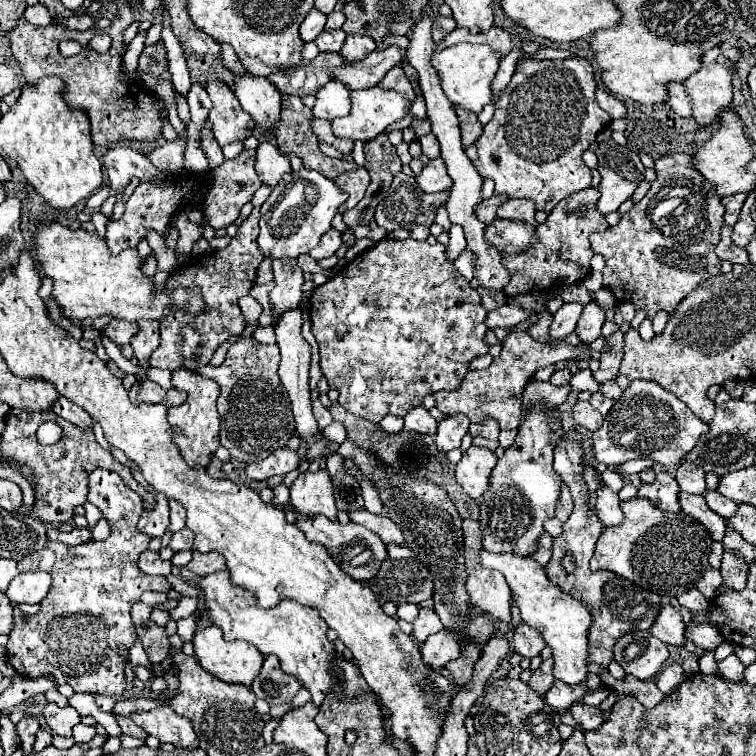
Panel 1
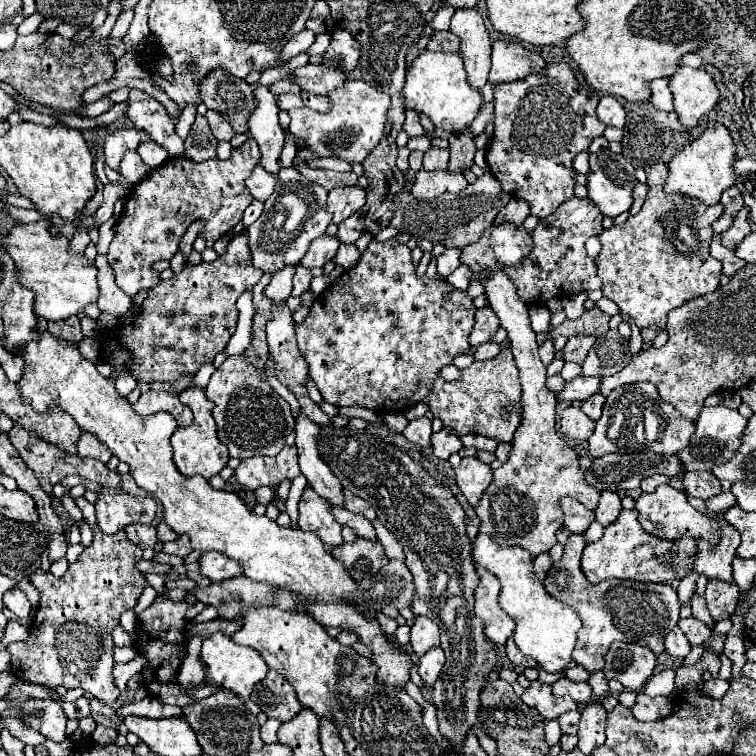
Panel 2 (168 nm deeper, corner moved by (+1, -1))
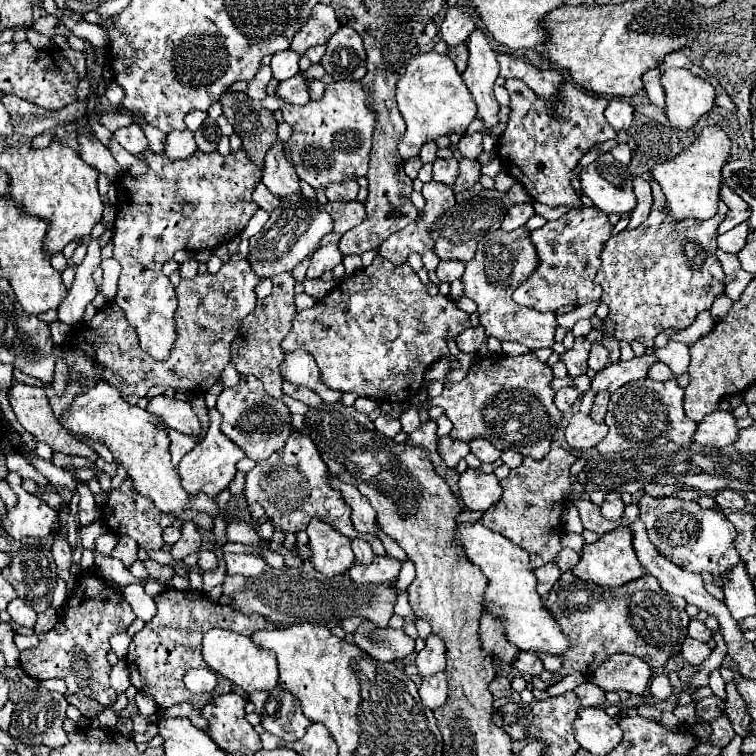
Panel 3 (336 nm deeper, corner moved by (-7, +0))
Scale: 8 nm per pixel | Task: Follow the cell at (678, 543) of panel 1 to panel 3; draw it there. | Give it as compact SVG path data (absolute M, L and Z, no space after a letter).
M619 526L619 528L603 534L595 544L585 544L585 548L581 552L581 560L573 568L573 574L579 576L581 580L595 582L603 588L615 588L629 580L637 580L637 578L645 576L647 570L639 564L639 560L635 556L635 550L631 544L631 528Z

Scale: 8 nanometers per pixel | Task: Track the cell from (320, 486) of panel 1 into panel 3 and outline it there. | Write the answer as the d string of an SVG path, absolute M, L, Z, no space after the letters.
M315 518L307 524L307 534L313 552L311 562L317 572L325 576L337 576L355 564L351 540L341 532L335 532L331 524Z

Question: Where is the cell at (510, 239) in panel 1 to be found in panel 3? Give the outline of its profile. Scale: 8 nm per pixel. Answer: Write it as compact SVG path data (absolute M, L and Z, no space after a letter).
M517 228L511 232L505 230L493 230L483 236L483 240L477 246L475 256L465 264L465 274L461 276L465 284L465 294L477 302L479 320L485 326L487 336L497 336L505 342L519 342L527 346L529 350L547 348L555 340L555 312L539 312L533 308L523 308L513 302L515 288L537 268L539 258L535 252L535 246L529 238L527 228Z

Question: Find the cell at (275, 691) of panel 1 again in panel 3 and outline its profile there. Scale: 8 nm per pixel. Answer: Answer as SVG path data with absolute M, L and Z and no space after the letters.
M277 686L271 692L255 692L251 700L255 702L255 712L261 716L261 724L267 732L285 742L305 736L311 720L303 716L297 696L291 696L291 692L283 692L283 688Z

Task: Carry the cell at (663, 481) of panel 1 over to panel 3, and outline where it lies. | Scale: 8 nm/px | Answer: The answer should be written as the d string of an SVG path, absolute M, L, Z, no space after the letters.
M643 494L639 498L641 508L641 520L645 522L647 534L653 542L653 546L671 562L675 562L681 568L687 568L691 572L711 572L717 574L715 584L721 586L719 576L727 572L731 566L739 562L739 554L735 552L735 528L731 528L731 522L725 518L723 510L707 510L701 508L697 502L687 502L677 496L663 496L653 498Z

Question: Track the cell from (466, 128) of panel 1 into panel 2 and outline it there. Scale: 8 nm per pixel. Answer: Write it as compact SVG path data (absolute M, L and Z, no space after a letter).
M469 131L459 133L457 137L449 137L449 171L451 173L463 173L465 169L471 169L473 155L475 155L475 141L469 135Z

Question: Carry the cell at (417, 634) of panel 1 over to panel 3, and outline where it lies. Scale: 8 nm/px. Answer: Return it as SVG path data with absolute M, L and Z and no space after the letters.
M431 634L425 640L425 648L417 654L417 668L421 676L431 676L439 670L445 670L445 644L437 640L435 634Z

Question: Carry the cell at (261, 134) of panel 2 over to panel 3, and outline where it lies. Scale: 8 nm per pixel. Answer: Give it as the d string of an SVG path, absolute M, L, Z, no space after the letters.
M277 140L271 146L271 152L267 152L265 156L263 184L279 198L299 192L299 178L295 176L295 168L291 168L291 162L287 162L283 140Z

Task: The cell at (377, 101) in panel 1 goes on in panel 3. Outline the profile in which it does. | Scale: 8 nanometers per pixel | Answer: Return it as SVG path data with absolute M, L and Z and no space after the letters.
M339 80L329 82L325 86L325 96L319 102L307 102L303 106L285 106L281 108L283 120L293 128L293 136L285 142L287 158L293 162L297 176L311 184L313 188L323 188L329 182L343 182L343 180L357 180L359 176L367 174L369 156L373 148L373 132L375 132L375 110L367 106L371 98L363 92L361 82L355 80Z

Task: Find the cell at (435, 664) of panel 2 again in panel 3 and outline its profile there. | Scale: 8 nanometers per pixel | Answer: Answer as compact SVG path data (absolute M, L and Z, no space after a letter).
M437 672L435 676L423 678L419 686L419 696L423 704L427 704L427 708L439 708L447 700L447 674Z

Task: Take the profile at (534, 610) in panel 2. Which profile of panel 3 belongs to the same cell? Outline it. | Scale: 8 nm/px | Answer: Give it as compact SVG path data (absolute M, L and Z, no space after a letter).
M481 522L475 524L459 524L455 538L465 548L467 558L481 568L487 576L489 586L485 590L485 610L493 612L495 616L505 616L507 626L505 634L509 642L513 642L519 650L535 652L535 654L551 654L561 656L571 646L571 640L561 632L559 620L549 612L543 604L543 598L537 592L537 578L535 572L529 568L529 554L507 540L503 534L489 530Z

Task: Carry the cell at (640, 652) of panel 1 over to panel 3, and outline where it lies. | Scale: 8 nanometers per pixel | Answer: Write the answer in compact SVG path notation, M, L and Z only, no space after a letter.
M615 654L605 660L601 668L595 670L591 682L597 684L601 690L627 690L631 694L643 694L651 680L651 666L645 660L631 656L631 654Z

